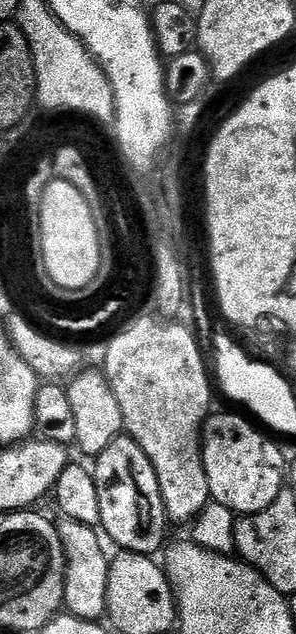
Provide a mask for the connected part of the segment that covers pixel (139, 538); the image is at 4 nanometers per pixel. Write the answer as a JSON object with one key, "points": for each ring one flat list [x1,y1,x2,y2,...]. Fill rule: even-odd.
{"points":[[122,436,107,444,107,448,96,455,95,462,97,467,93,466,91,471,98,488,101,513,99,526,104,537,110,543,113,541,115,545,121,546,117,548,122,551,156,555,156,550,160,551,166,545,167,519,163,496,159,492,159,476,155,476,155,468,151,468,147,452,143,452,143,448,139,448,133,438]]}

